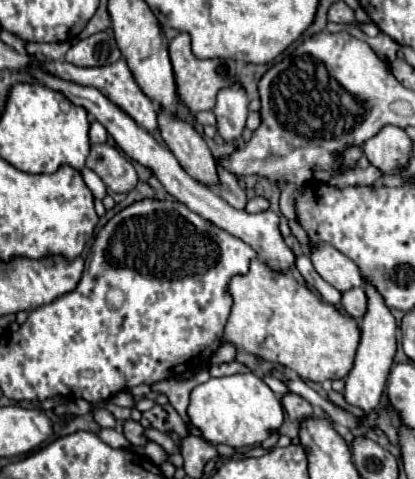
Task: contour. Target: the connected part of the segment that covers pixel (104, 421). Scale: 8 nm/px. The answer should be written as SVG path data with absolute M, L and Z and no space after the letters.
M96 404L96 408L94 408L94 420L96 420L102 428L114 428L114 426L116 426L114 414L110 414L106 408L102 408L102 406L98 406L98 404Z

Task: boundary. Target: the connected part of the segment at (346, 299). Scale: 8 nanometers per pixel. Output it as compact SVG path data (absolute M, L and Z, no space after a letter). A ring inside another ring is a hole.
M352 288L350 292L344 292L342 294L342 306L356 322L362 322L364 314L368 310L368 298L366 298L364 288Z

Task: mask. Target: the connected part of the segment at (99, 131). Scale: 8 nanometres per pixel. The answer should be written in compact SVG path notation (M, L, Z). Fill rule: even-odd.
M92 122L92 128L90 128L90 140L92 140L92 142L100 142L100 144L104 144L104 142L108 140L108 132L106 132L106 128L104 128L102 124L98 124L98 122Z

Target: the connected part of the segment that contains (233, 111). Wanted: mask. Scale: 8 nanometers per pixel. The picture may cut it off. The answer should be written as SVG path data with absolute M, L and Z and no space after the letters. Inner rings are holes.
M240 82L218 92L214 114L218 120L218 132L224 140L232 142L242 134L248 116L248 96Z

